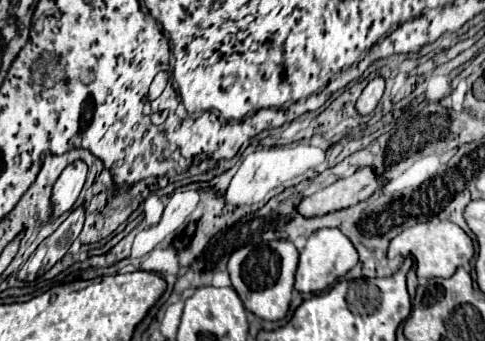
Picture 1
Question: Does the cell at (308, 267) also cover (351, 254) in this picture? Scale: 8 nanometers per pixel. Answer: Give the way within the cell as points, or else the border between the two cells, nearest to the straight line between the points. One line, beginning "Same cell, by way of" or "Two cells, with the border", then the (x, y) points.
Same cell, by way of (308, 268), (331, 253)

